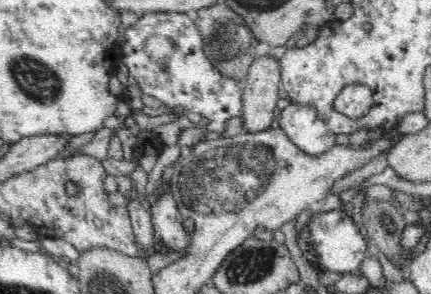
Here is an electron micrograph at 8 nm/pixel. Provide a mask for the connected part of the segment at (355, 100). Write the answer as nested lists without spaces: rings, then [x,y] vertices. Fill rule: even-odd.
[[[364,84],[347,85],[335,97],[334,110],[349,117],[361,118],[372,109],[372,92]]]

